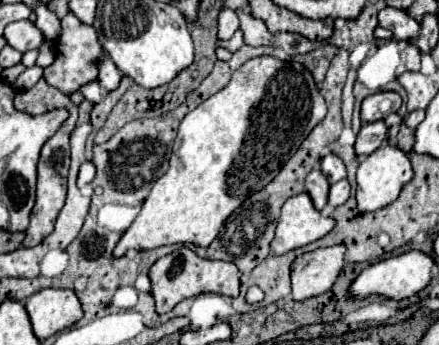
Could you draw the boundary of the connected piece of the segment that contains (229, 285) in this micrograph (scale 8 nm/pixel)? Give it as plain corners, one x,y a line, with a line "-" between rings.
186,246
156,260
150,268
150,280
152,280
152,296
156,300
158,314
166,314
184,298
190,298
202,292
216,292
216,294
224,294
232,298
238,296
240,292
240,278
238,278
238,268
234,262
200,258
194,250

